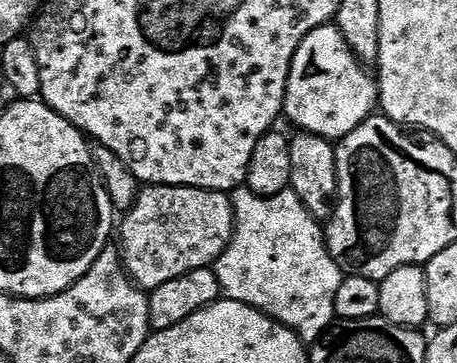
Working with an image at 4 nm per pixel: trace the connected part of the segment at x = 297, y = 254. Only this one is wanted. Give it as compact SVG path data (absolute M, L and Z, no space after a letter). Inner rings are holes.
M238 188L232 191L231 197L233 239L215 263L222 295L230 302L242 302L283 323L289 330L294 330L302 342L316 343L334 325L335 292L339 292L343 277L341 267L325 248L322 223L307 212L303 200L299 200L291 188L266 198L253 194L249 189Z

